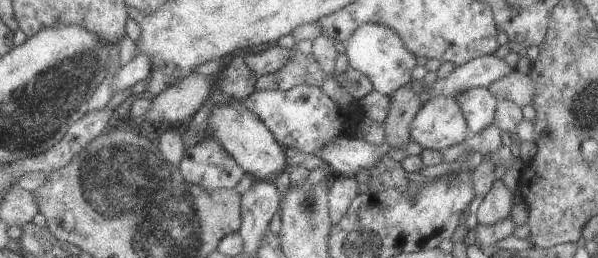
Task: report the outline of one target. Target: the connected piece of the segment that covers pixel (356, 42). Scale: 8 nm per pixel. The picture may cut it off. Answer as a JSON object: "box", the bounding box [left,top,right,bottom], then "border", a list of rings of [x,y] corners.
{"box":[343,23,416,95],"border":[[[362,23],[360,27],[354,29],[354,33],[348,37],[348,41],[343,46],[348,66],[362,73],[370,81],[373,90],[378,91],[378,93],[382,93],[382,95],[392,94],[396,89],[411,81],[411,72],[416,66],[416,57],[404,47],[404,41],[390,27],[378,23]]]}

